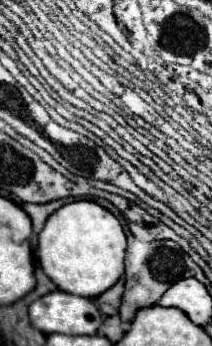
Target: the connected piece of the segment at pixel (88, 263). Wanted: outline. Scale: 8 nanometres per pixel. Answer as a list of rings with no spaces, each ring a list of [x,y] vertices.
[[[75,200],[55,210],[39,232],[39,262],[59,290],[97,298],[123,276],[125,232],[121,222],[91,200]]]

